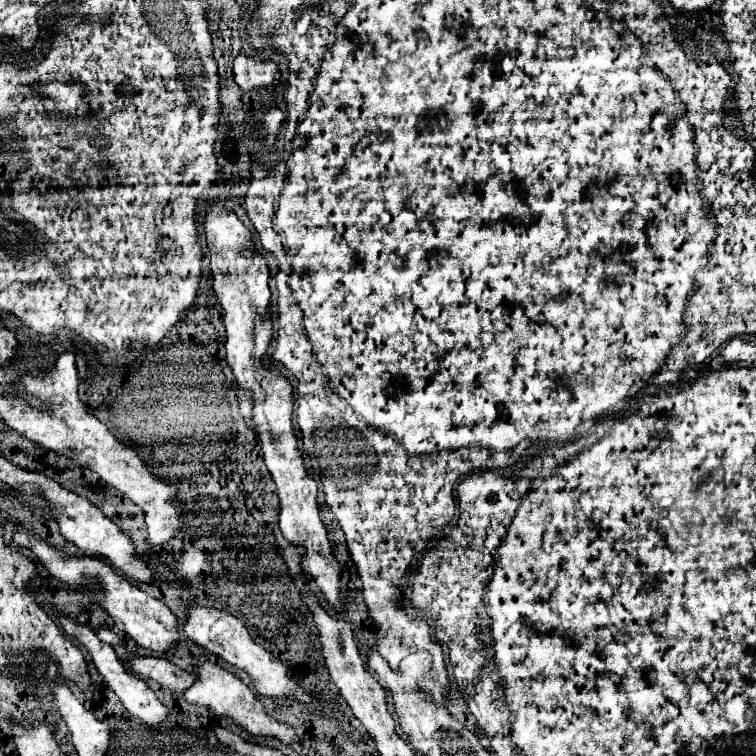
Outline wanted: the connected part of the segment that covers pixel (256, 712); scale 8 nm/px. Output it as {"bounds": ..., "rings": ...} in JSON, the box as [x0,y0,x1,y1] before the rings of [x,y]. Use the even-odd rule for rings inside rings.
{"bounds":[186,661,302,751],"rings":[[[206,661],[206,663],[202,663],[202,667],[198,667],[196,669],[196,675],[198,675],[198,681],[186,691],[186,701],[190,703],[190,705],[198,705],[198,707],[206,707],[206,709],[210,709],[210,711],[214,711],[216,715],[228,715],[228,717],[232,717],[236,723],[240,723],[248,733],[252,733],[252,735],[264,735],[264,737],[274,737],[274,739],[278,739],[278,741],[282,741],[284,745],[290,745],[294,751],[302,751],[302,737],[300,735],[296,735],[296,731],[290,727],[290,725],[286,725],[286,723],[282,723],[282,721],[278,721],[278,719],[274,719],[274,717],[270,717],[266,711],[264,711],[264,705],[260,703],[260,699],[252,693],[252,689],[250,687],[246,687],[238,677],[234,677],[232,673],[228,673],[228,671],[224,671],[220,665],[216,665],[216,663],[210,663],[210,661]]]}

